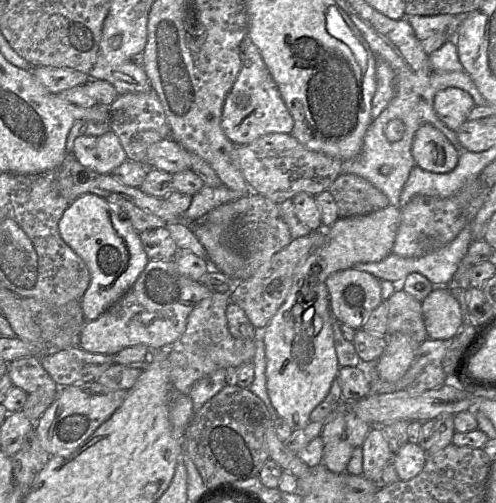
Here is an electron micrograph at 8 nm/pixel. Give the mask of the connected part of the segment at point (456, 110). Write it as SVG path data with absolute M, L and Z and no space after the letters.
M455 87L438 91L433 101L433 108L437 117L453 131L456 131L467 121L468 114L474 106L472 96Z

